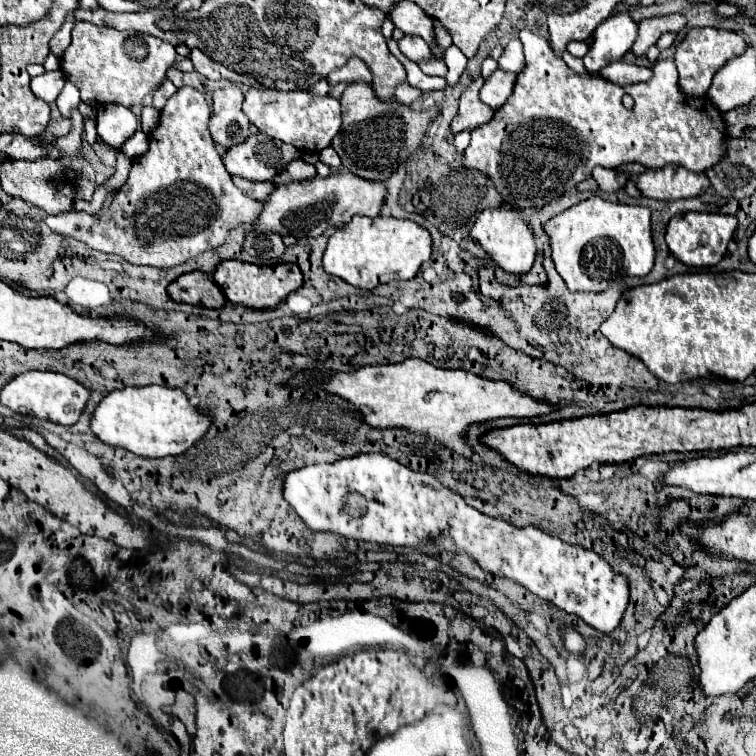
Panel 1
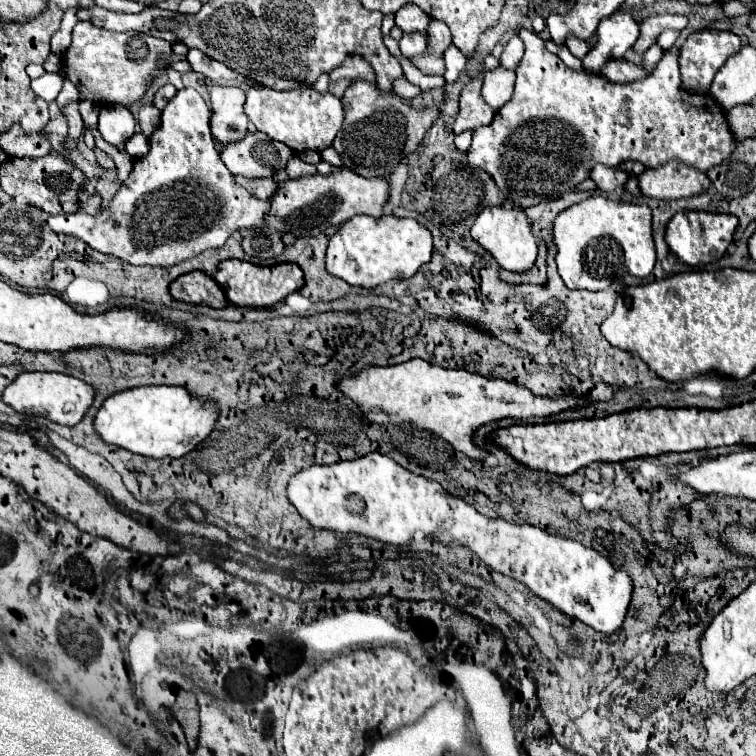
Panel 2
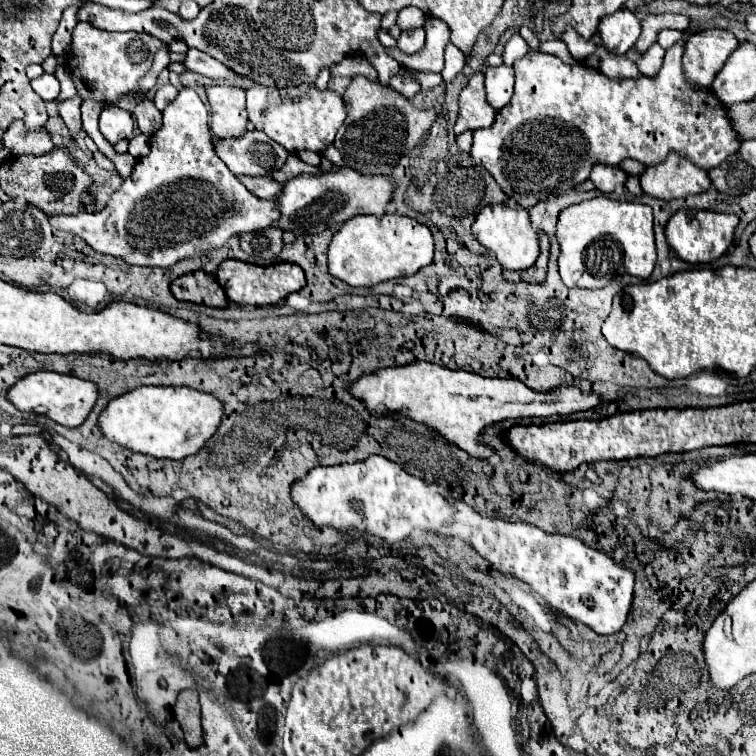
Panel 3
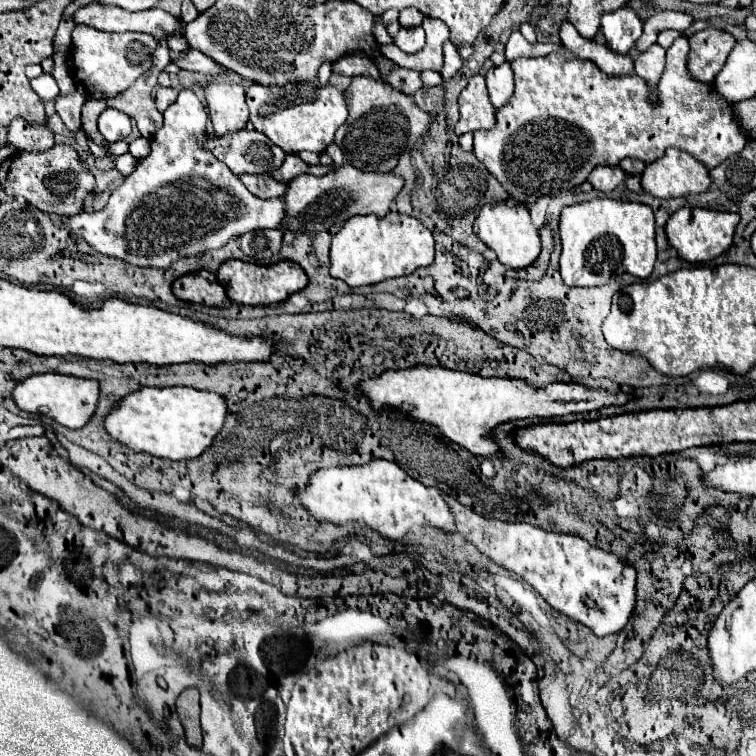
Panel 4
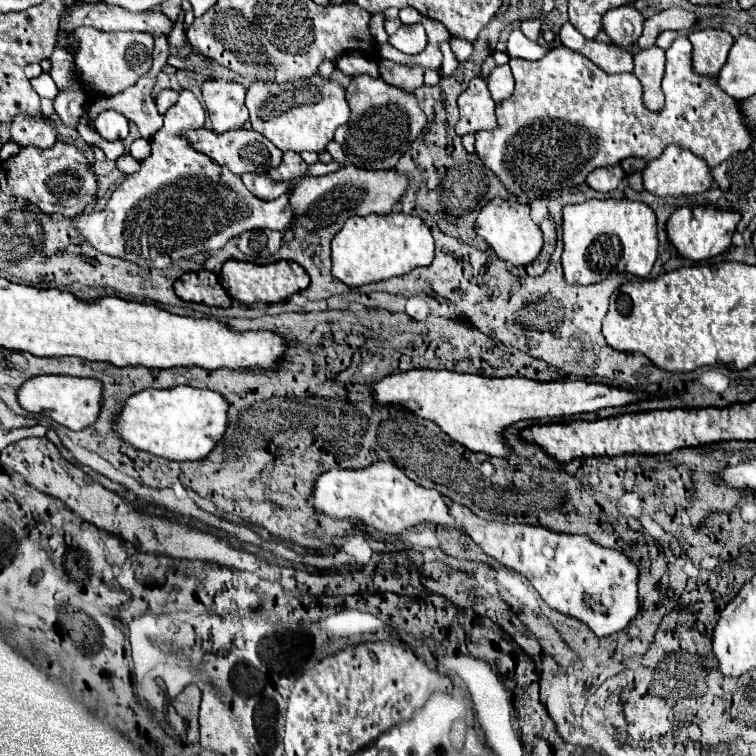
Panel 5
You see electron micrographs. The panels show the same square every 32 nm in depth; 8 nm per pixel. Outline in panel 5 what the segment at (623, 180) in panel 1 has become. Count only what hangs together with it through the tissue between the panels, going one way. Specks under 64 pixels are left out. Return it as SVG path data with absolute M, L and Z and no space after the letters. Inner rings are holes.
M620 166L596 168L594 172L588 174L586 184L588 184L592 190L598 190L598 192L612 192L625 176L626 174Z

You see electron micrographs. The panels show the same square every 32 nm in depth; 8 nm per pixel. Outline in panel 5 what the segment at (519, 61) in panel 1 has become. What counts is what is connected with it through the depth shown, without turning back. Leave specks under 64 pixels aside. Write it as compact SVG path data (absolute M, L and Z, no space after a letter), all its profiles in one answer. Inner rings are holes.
M514 28L508 38L508 54L510 58L526 58L526 60L538 60L550 51L549 47L540 46L538 42L528 40L520 28Z

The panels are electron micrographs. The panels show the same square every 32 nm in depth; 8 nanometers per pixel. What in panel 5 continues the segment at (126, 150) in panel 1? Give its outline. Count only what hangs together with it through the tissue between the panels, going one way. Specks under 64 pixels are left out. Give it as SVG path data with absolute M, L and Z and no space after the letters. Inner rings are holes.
M138 138L132 142L130 146L130 154L136 158L136 160L146 160L150 156L150 142L144 140L144 138Z

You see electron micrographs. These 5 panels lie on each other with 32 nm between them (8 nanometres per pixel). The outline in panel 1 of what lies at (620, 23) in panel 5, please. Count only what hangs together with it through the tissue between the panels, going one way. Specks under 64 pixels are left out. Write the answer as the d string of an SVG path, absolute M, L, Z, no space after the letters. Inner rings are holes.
M616 12L608 16L594 32L594 42L588 54L582 58L588 72L600 72L606 64L620 60L636 42L638 24L628 12Z

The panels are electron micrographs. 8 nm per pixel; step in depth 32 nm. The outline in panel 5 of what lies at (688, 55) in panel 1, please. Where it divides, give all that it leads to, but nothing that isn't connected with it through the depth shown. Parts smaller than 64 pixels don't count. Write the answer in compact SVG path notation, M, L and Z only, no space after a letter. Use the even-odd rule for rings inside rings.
M694 30L690 36L694 46L694 70L698 74L714 76L726 64L728 52L734 44L734 38L726 30Z

